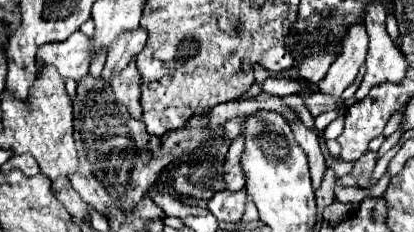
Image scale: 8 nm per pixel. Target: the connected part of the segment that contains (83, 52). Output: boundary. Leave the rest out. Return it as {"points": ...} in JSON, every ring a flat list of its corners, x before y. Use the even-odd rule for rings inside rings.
{"points":[[74,32,64,42,50,42,44,48,38,48,36,64,38,68,44,64,56,66,64,80,78,80,88,74,88,66,92,62,90,56,90,38,84,36,82,32]]}

